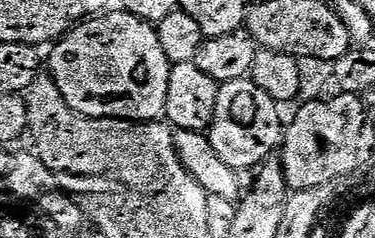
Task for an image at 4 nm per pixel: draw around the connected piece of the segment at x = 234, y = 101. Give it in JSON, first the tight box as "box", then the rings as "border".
{"box":[207,78,287,170],"border":[[[251,78],[224,81],[217,90],[215,118],[207,133],[209,144],[212,145],[217,157],[229,168],[234,170],[256,169],[265,164],[284,145],[287,120],[286,117],[281,117],[281,112],[283,112],[282,105],[278,104],[275,98],[271,98],[271,94],[259,90],[259,86],[255,86]]]}

